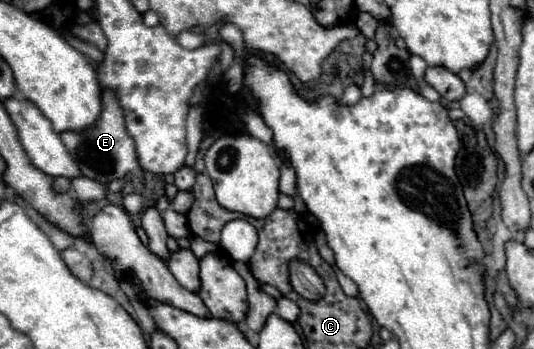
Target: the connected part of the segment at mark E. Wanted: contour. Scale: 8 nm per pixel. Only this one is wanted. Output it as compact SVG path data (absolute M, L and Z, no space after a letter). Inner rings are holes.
M103 89L101 105L103 105L101 115L91 127L83 129L83 131L63 131L59 137L65 143L69 155L73 157L73 161L77 163L81 175L91 177L91 179L107 185L115 179L121 179L125 173L133 173L131 183L127 183L123 187L123 195L131 193L131 191L141 193L143 191L143 183L141 183L143 181L143 169L137 163L135 145L133 145L133 139L129 137L129 133L125 129L125 119L123 119L121 105L117 101L115 93L109 93L109 89Z

